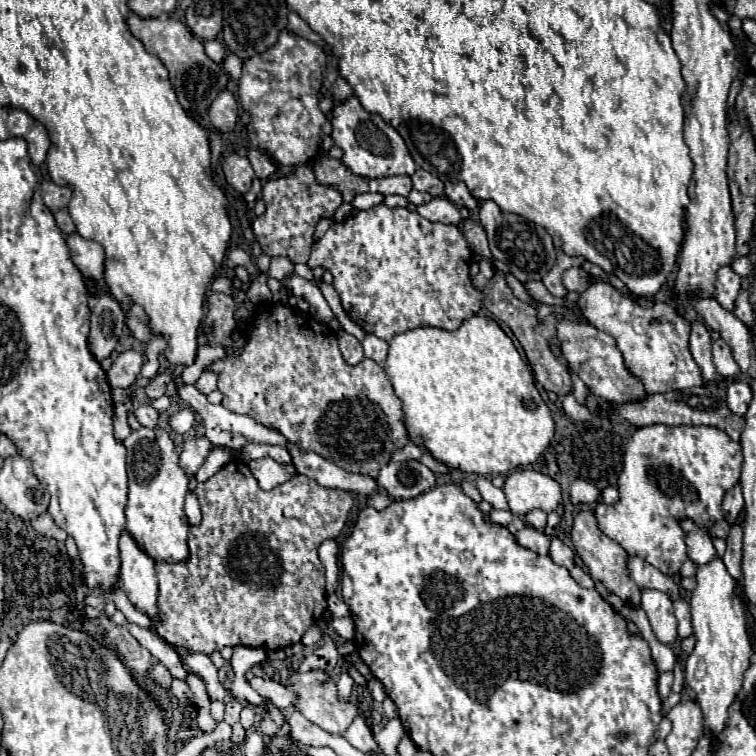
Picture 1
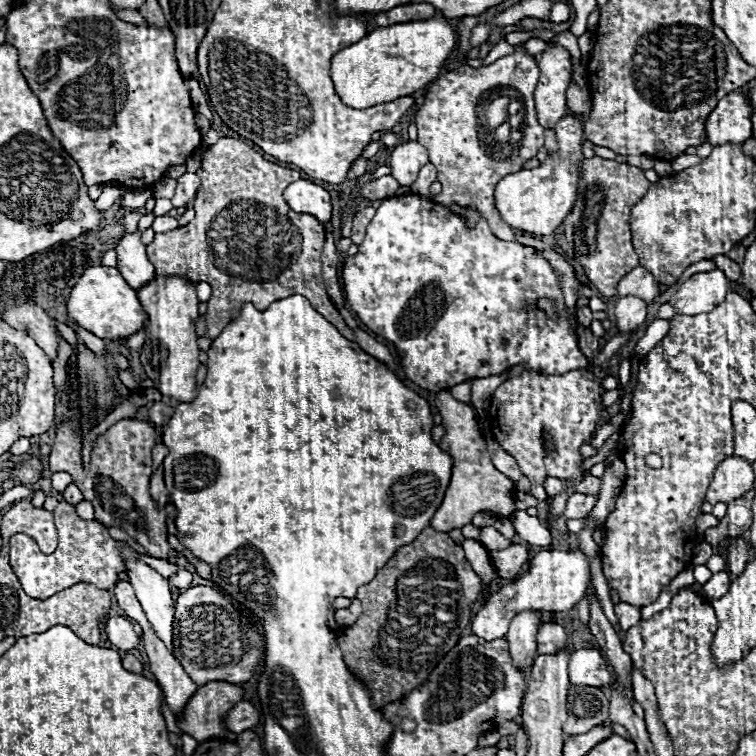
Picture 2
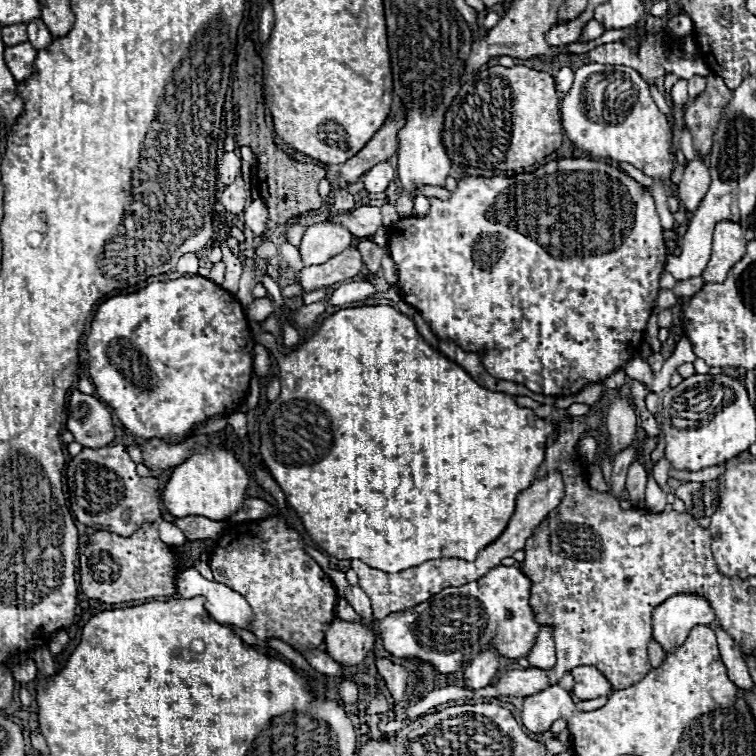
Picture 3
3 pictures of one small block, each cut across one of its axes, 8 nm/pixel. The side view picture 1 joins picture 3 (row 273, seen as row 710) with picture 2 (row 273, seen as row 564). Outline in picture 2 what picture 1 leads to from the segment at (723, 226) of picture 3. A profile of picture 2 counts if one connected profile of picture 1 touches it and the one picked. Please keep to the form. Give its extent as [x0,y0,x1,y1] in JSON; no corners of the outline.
[670,268,728,316]

